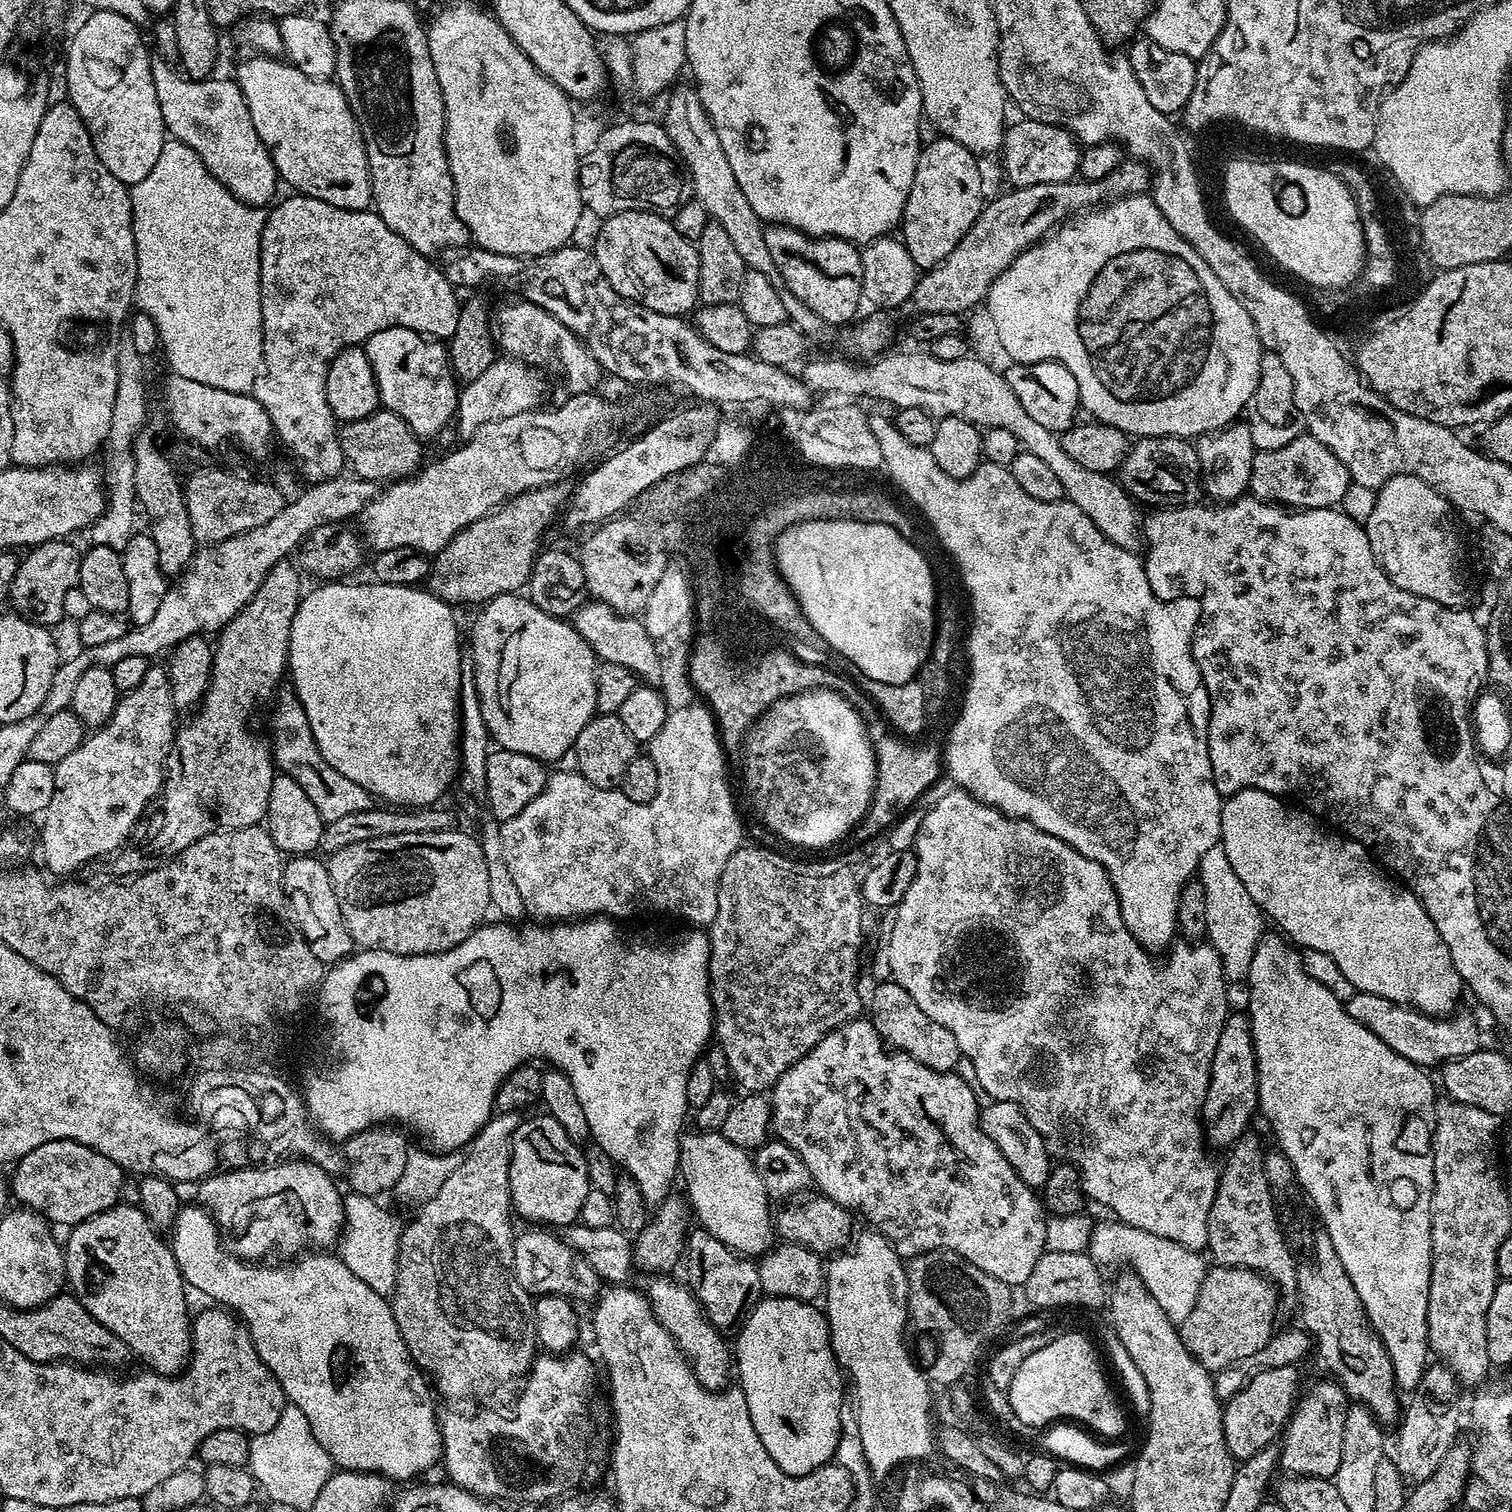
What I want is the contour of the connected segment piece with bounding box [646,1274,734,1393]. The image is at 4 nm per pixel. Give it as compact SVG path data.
M656 1274L651 1277L652 1280L648 1284L648 1292L646 1291L646 1299L652 1305L652 1312L656 1315L656 1321L660 1323L670 1334L670 1338L674 1338L674 1342L679 1346L684 1359L688 1361L688 1365L692 1368L694 1378L698 1378L698 1382L708 1392L719 1392L729 1387L731 1377L734 1372L734 1352L728 1344L725 1337L715 1326L706 1318L706 1314L700 1309L700 1304L696 1300L696 1295L692 1293L687 1283L671 1280L673 1277L668 1274Z

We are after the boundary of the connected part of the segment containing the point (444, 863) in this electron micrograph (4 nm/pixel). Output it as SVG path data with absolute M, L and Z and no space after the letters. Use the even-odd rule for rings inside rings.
M461 830L451 832L427 832L426 834L394 834L390 838L374 838L370 842L356 842L354 846L346 846L342 850L331 853L327 861L330 874L330 886L334 886L334 895L338 898L338 910L342 910L342 918L346 922L346 930L350 930L353 945L361 949L377 948L399 956L421 956L431 952L445 952L458 946L473 932L485 923L484 916L490 912L489 875L482 846L475 835L467 836Z

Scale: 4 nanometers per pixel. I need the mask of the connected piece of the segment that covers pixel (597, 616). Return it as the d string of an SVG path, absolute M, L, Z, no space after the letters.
M599 602L582 605L574 617L574 627L605 664L621 664L630 670L645 685L656 686L660 682L660 656L656 653L657 641L651 640L646 634L643 619L636 616L624 616L615 612L610 606Z

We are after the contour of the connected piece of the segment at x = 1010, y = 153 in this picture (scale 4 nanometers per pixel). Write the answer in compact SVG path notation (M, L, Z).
M1027 118L1017 121L1017 124L1009 123L1005 127L1002 145L1004 176L1012 188L1038 186L1046 182L1069 182L1079 173L1082 148L1071 132L1053 124L1034 122Z

